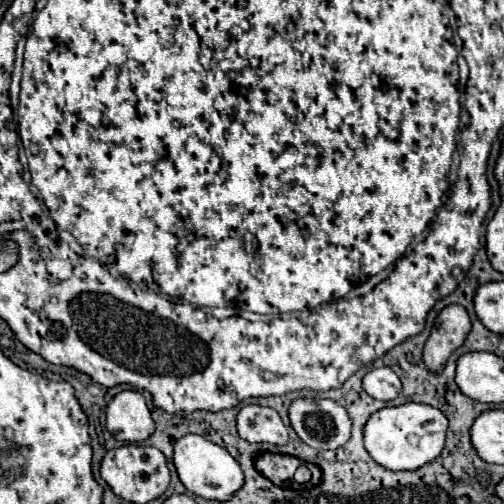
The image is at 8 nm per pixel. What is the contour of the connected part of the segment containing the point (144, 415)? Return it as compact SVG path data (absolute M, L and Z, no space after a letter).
M136 390L116 394L108 404L106 420L110 434L120 442L142 442L156 428L144 396Z

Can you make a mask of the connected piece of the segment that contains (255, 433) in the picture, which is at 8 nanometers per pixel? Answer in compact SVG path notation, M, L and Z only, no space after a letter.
M248 404L238 414L238 434L248 442L268 442L268 444L286 444L288 432L274 408Z

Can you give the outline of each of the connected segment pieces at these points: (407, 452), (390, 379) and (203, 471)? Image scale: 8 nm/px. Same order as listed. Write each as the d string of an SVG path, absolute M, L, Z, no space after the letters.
M408 402L374 412L364 426L364 446L370 456L386 470L412 472L414 468L422 468L422 464L428 464L440 456L446 440L446 428L448 420L438 408Z
M376 368L364 376L364 390L376 398L390 402L402 392L402 382L400 378L390 370L390 368Z
M186 434L184 438L180 438L176 442L174 466L176 466L178 476L180 476L182 484L186 486L186 490L190 490L192 494L202 496L206 500L228 502L244 484L244 472L242 472L240 464L230 456L230 452L198 434Z

